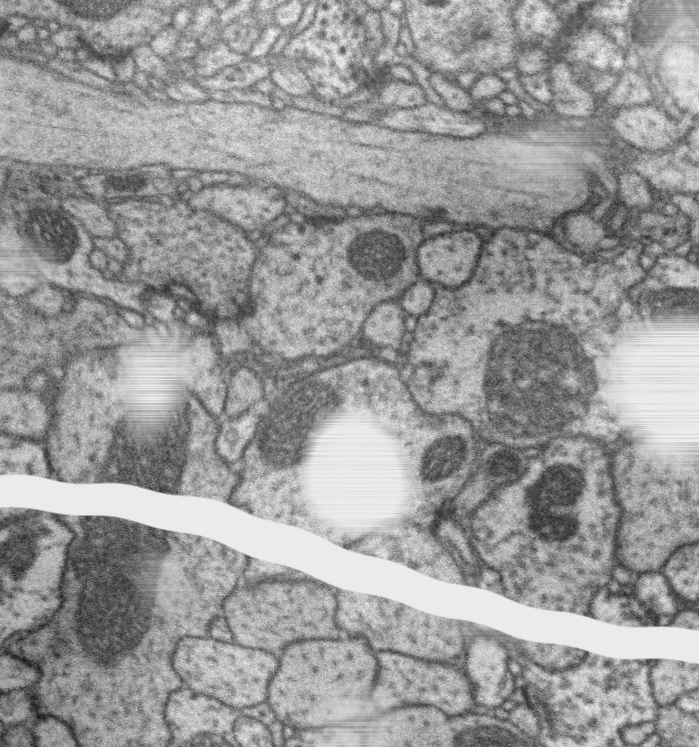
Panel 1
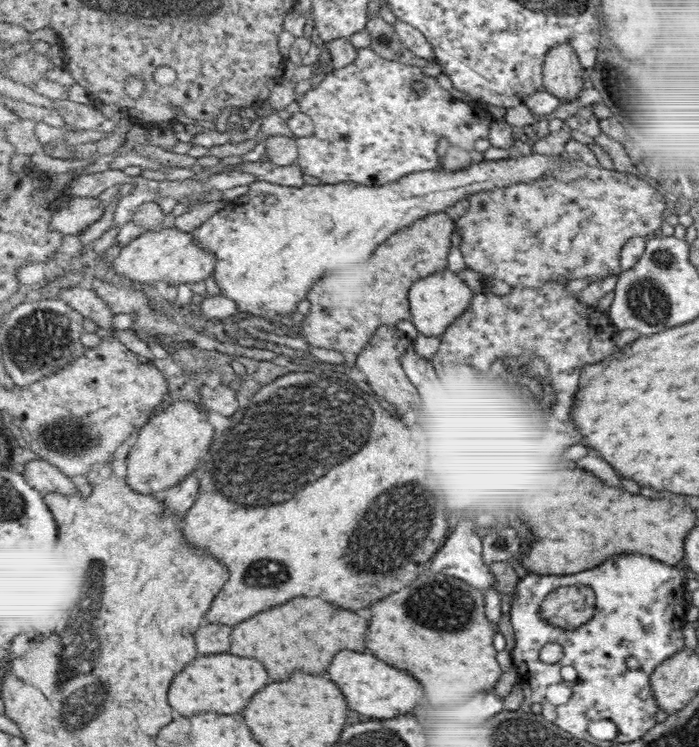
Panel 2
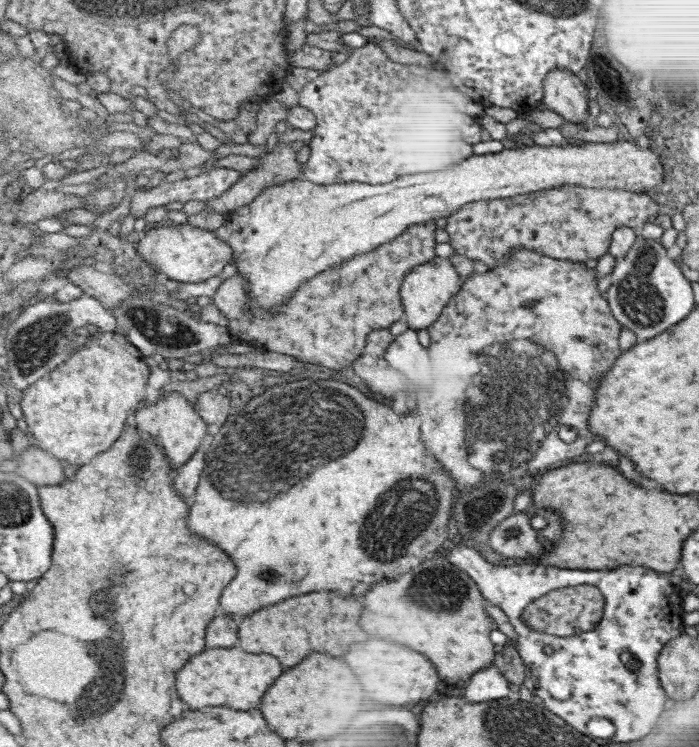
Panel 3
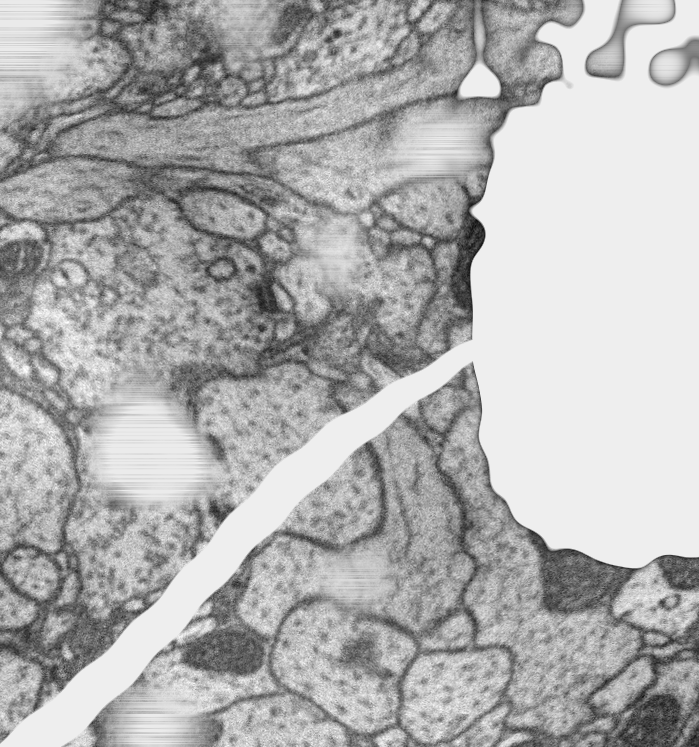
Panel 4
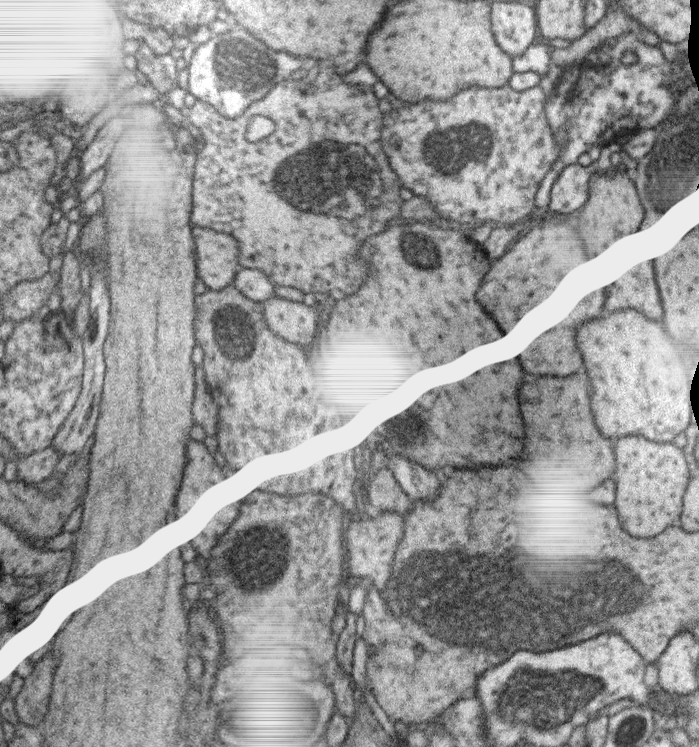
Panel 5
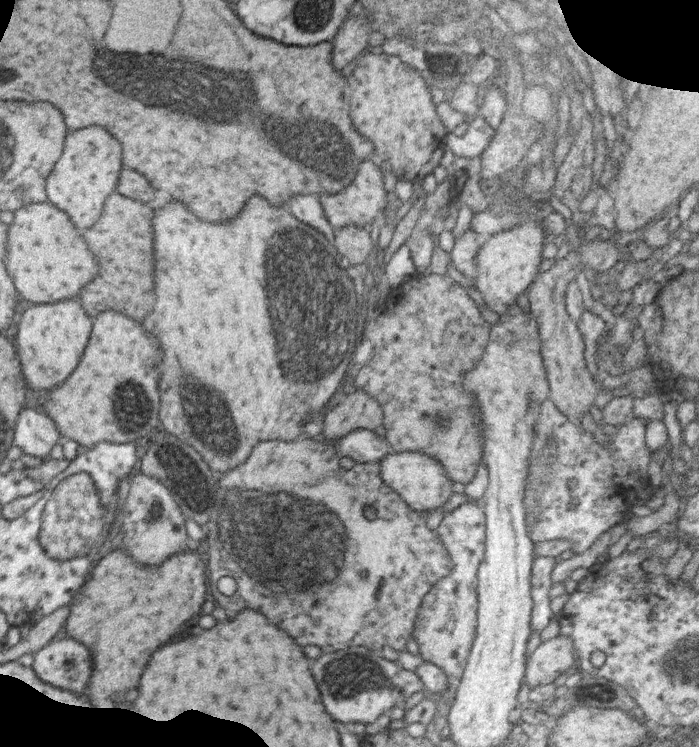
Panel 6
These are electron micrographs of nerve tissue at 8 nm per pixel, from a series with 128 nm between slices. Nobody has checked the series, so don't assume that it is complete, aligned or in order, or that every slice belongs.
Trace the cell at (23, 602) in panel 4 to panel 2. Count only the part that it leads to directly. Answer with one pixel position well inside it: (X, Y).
(680, 679)

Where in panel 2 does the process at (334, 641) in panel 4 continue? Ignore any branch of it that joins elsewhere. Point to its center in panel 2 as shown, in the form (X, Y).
(301, 719)

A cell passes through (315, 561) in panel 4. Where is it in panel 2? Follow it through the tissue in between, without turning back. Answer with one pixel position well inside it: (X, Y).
(438, 627)

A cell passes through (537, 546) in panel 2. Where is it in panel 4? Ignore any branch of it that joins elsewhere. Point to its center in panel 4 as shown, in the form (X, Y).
(18, 454)

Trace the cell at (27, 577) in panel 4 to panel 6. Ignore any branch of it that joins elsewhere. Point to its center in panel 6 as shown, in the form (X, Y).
(60, 662)

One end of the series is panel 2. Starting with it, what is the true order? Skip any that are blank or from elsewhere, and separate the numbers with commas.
2, 3, 6, 1, 5, 4

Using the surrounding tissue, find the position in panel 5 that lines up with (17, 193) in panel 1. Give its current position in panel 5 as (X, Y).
(226, 740)

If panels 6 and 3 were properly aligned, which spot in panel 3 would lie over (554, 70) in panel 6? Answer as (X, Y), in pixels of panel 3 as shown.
(0, 254)

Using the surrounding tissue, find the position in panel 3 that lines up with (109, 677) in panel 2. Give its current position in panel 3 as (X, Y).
(113, 679)

